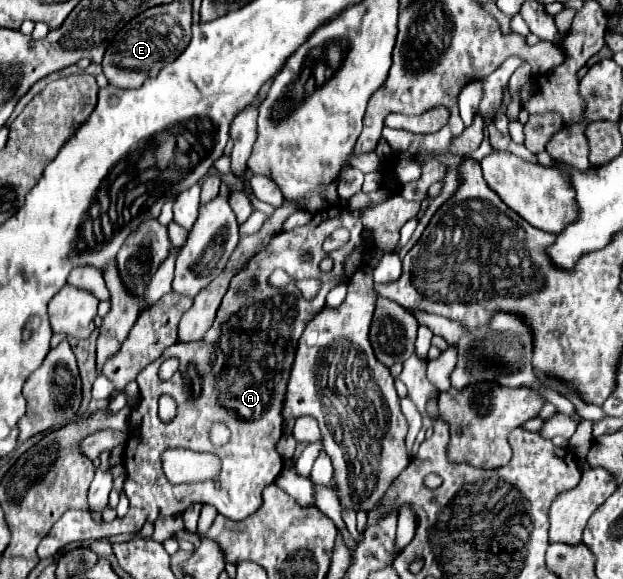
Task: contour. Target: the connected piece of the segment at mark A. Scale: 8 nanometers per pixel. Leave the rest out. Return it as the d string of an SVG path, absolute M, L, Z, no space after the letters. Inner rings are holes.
M328 206L322 208L318 214L318 220L310 220L306 226L298 226L290 232L282 232L276 234L274 240L268 244L268 250L258 252L256 256L252 256L246 266L232 278L230 288L218 308L216 320L210 326L210 330L206 332L206 336L198 342L176 342L174 346L166 348L166 352L162 354L160 360L154 360L152 364L148 364L136 378L138 386L140 386L140 404L138 408L132 410L130 416L130 436L126 442L126 450L124 450L124 468L126 468L126 482L124 482L124 494L130 500L130 510L124 518L116 518L114 522L96 522L92 519L89 511L70 509L62 514L62 518L54 524L54 528L42 538L40 546L38 546L38 556L40 558L52 558L62 546L70 544L70 542L84 542L84 540L102 540L108 536L116 536L116 534L124 534L124 532L138 532L144 522L154 522L158 516L178 516L182 514L190 504L212 504L218 508L220 514L232 518L232 520L244 520L248 518L252 512L256 512L262 504L262 490L266 484L274 482L276 476L282 472L282 456L276 450L278 440L282 438L282 430L284 430L284 416L282 416L282 400L286 398L286 384L290 380L290 368L294 364L294 348L298 346L298 340L306 328L306 324L324 308L326 304L326 294L330 292L332 286L336 286L336 282L340 280L340 276L344 278L344 260L348 256L348 252L358 246L366 258L368 248L364 250L364 240L362 240L362 220L360 220L360 210L340 210L340 206ZM340 226L346 226L350 230L350 240L346 246L342 246L340 250L332 252L334 254L334 268L332 272L320 272L318 264L320 260L326 256L326 252L322 250L322 242ZM302 252L312 252L312 262L298 262L298 254ZM282 268L288 274L292 274L294 282L302 280L302 278L314 278L320 282L320 290L312 300L306 300L302 296L302 292L296 288L296 284L288 284L288 290L282 288L274 288L268 284L268 276L276 270ZM248 276L258 276L258 286L252 290L252 294L246 296L236 296L236 288L242 280L246 280ZM176 356L180 360L180 368L178 372L168 380L162 382L158 378L158 366ZM162 394L168 394L176 400L178 404L178 414L172 422L162 422L158 416L158 398ZM220 422L226 424L232 432L230 440L224 446L212 446L210 442L210 430L212 426ZM172 448L190 448L196 452L214 452L222 458L222 472L220 472L220 486L216 488L212 482L198 482L198 484L170 484L164 470L162 470L162 452L172 450Z

